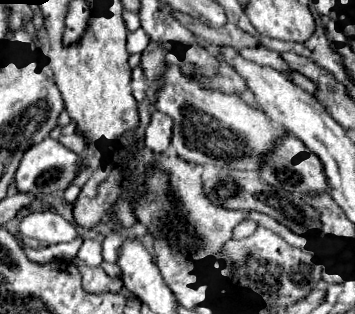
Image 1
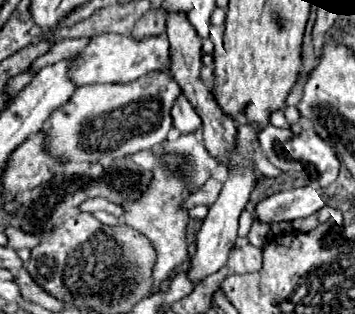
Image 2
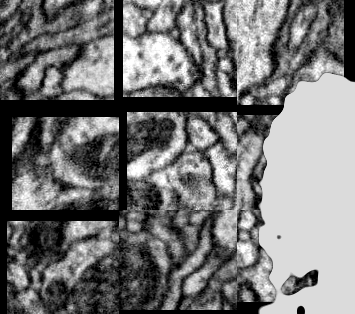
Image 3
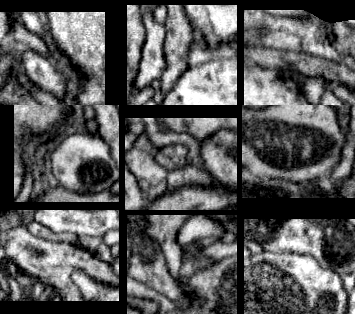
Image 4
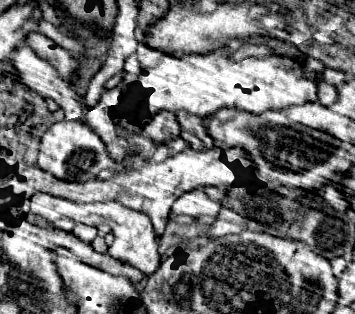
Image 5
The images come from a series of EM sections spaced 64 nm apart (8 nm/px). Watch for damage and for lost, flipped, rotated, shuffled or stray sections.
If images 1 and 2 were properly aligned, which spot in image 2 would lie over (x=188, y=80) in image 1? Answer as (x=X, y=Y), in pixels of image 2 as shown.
(x=151, y=63)

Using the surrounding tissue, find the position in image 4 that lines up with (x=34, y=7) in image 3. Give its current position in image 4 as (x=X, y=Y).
(x=326, y=29)

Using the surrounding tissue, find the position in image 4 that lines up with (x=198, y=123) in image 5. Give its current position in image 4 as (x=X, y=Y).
(x=203, y=151)

